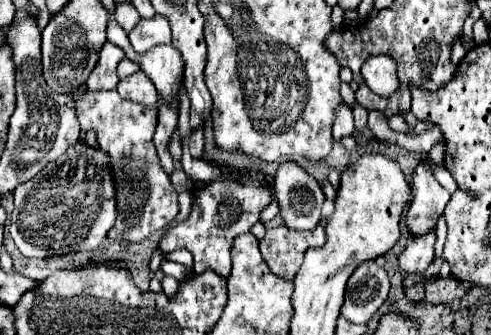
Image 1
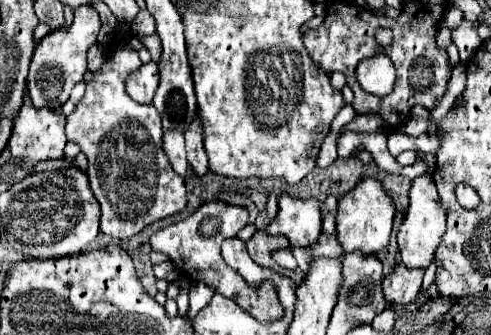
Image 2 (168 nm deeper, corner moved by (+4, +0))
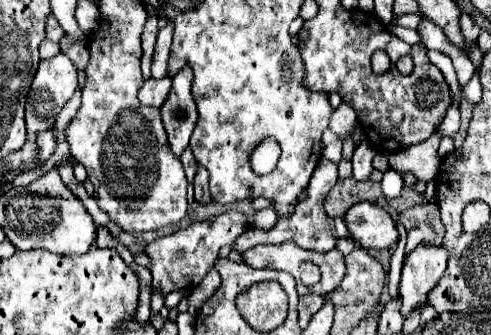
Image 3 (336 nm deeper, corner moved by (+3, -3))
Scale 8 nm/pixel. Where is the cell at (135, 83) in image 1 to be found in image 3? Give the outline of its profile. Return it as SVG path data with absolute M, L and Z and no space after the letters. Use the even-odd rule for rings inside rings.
M153 76L149 80L145 80L145 84L139 90L139 100L145 106L155 106L159 108L163 104L163 100L167 98L167 92L171 88L171 80L169 78L161 78L155 80Z

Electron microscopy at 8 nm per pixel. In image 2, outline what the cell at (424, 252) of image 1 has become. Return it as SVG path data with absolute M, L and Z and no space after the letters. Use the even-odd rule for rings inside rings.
M400 263L382 281L384 299L394 307L396 305L398 307L410 305L416 299L416 295L420 293L422 275L424 275L424 271L420 271L420 269L404 269L404 265Z

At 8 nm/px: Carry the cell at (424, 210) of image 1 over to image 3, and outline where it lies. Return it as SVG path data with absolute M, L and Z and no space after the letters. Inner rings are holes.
M421 244L405 256L399 294L403 300L401 312L407 316L417 304L427 302L427 292L439 282L441 274L447 266L447 252L443 246L429 248L429 244Z

